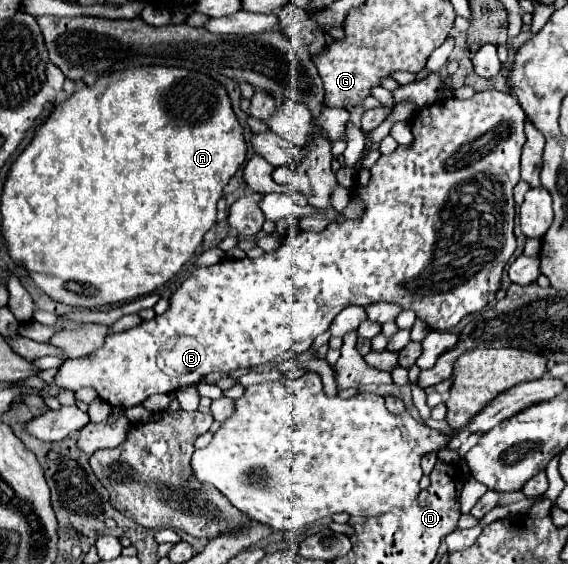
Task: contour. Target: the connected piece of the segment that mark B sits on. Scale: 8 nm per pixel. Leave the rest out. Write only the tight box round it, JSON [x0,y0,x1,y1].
[43,90,525,406]

